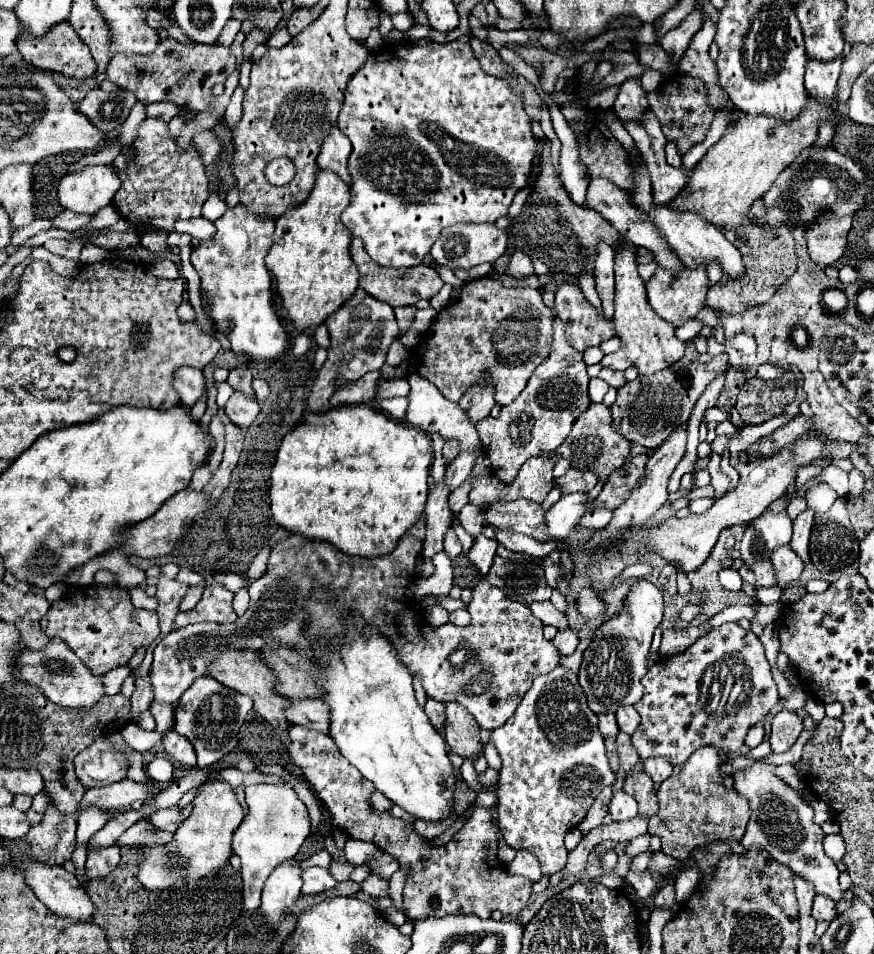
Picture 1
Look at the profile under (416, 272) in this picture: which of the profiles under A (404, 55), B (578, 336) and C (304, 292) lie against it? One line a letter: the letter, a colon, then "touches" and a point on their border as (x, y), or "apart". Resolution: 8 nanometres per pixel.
A: touches (378, 262)
B: apart
C: touches (354, 262)

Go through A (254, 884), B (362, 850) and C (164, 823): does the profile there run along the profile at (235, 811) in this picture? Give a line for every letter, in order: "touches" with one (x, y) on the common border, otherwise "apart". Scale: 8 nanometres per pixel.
A: touches (233, 833)
B: apart
C: touches (178, 826)

